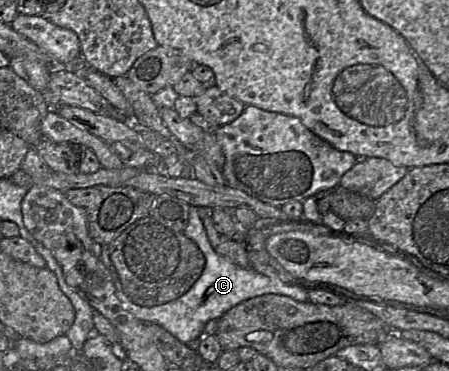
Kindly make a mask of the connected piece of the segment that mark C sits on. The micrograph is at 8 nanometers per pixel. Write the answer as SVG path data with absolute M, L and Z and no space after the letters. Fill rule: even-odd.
M190 207L188 224L184 235L196 243L206 258L205 268L194 285L181 297L154 307L143 307L133 303L125 294L119 277L111 262L106 247L101 251L100 260L111 271L116 296L122 307L136 318L146 323L158 324L182 343L187 343L202 335L205 324L211 319L218 319L235 305L264 294L280 294L293 298L299 302L308 301L308 293L315 289L315 285L303 281L286 284L279 279L260 274L251 268L242 268L225 256L218 254L211 246L197 207Z

